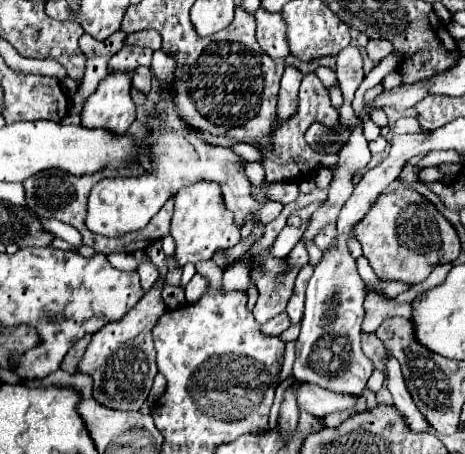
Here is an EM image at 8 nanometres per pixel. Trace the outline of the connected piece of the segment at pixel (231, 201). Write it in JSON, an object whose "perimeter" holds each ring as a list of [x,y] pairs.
{"perimeter":[[[156,50],[152,56],[152,70],[160,80],[162,86],[162,102],[150,110],[150,114],[154,116],[154,128],[152,128],[152,158],[154,158],[154,170],[152,174],[144,174],[140,178],[116,178],[116,180],[102,180],[98,182],[88,198],[88,218],[86,218],[86,226],[102,236],[122,236],[126,232],[134,232],[144,228],[154,214],[158,214],[158,210],[166,204],[166,200],[176,194],[182,186],[192,184],[196,180],[216,180],[222,184],[224,190],[224,202],[226,206],[234,212],[236,216],[236,224],[242,226],[244,218],[254,212],[258,214],[260,222],[272,222],[280,212],[282,212],[282,204],[278,202],[266,202],[266,204],[258,204],[252,196],[250,196],[250,182],[244,176],[240,164],[244,162],[240,156],[236,156],[228,146],[216,146],[204,138],[198,138],[194,134],[190,134],[186,130],[186,122],[180,120],[180,116],[176,114],[170,96],[166,94],[164,88],[170,86],[172,78],[174,78],[174,58],[170,58],[164,50]]]}

